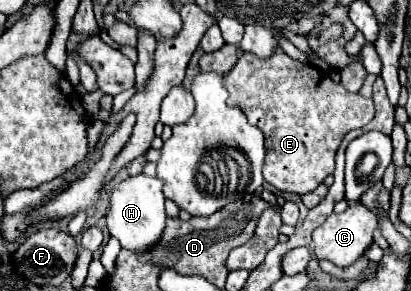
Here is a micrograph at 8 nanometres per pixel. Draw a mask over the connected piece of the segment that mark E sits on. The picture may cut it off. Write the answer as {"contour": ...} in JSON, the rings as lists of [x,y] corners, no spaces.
{"contour":[[[244,52],[236,66],[224,76],[226,90],[230,92],[230,104],[238,104],[246,114],[248,122],[262,130],[266,136],[266,158],[264,158],[264,180],[272,184],[280,192],[292,194],[308,194],[316,190],[326,176],[334,172],[334,156],[342,142],[342,138],[354,130],[362,128],[374,118],[374,102],[360,94],[348,92],[342,84],[336,84],[328,78],[328,74],[312,66],[292,60],[284,52],[276,52],[272,58],[262,60],[250,52]]]}

